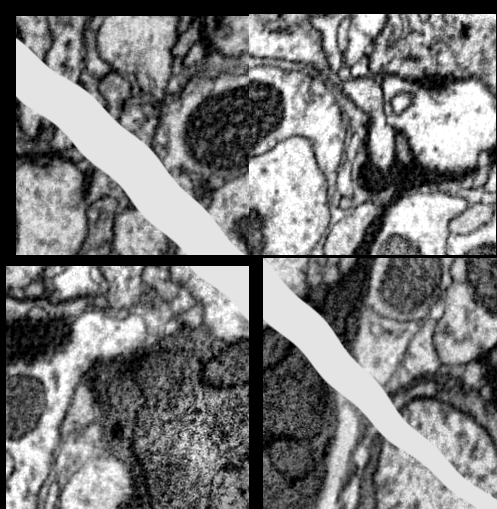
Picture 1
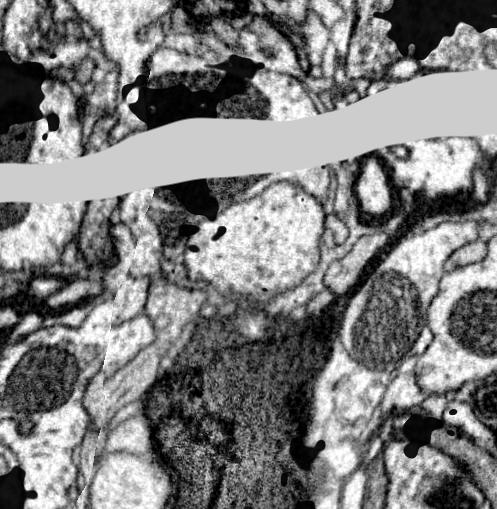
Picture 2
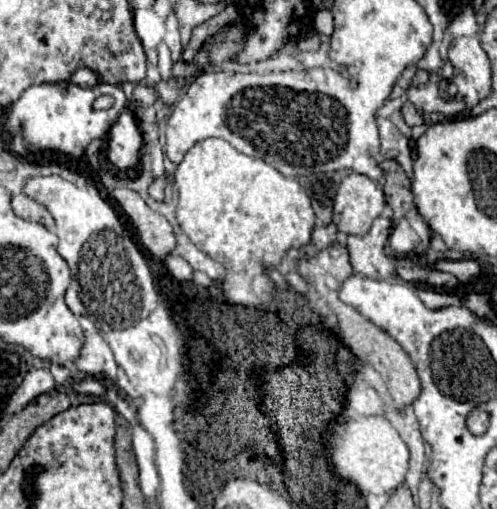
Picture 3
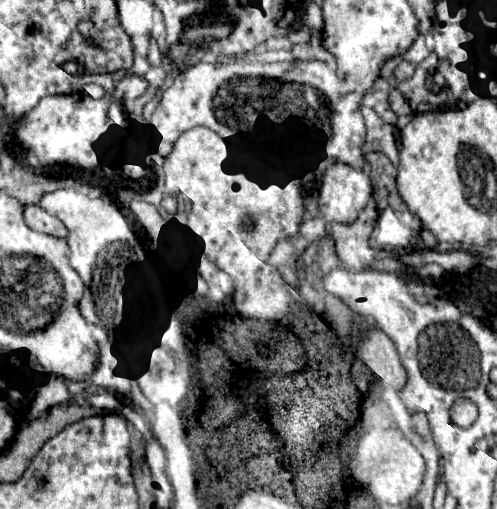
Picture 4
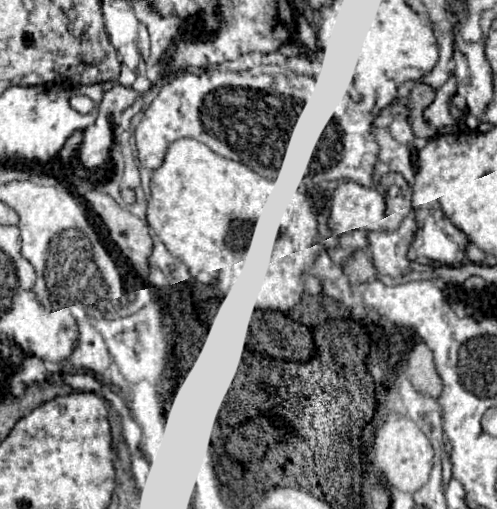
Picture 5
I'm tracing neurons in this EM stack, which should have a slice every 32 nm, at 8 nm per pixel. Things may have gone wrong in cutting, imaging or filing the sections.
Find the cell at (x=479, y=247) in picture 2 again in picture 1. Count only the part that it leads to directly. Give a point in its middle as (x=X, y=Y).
(x=476, y=215)

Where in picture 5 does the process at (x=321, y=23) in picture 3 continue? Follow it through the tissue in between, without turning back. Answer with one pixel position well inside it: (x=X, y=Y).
(x=303, y=32)

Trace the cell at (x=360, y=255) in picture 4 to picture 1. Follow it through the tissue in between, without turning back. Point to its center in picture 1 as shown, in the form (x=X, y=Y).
(x=124, y=279)

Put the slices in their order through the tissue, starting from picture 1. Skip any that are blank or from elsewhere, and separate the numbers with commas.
1, 5, 4, 3, 2

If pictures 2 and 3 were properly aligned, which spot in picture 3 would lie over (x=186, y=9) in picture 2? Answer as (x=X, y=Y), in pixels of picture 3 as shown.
(x=302, y=24)

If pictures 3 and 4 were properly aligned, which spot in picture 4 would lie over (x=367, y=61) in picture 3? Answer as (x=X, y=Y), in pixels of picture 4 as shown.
(x=354, y=51)

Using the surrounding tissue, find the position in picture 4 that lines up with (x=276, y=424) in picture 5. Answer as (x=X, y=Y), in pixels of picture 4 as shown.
(x=253, y=431)

